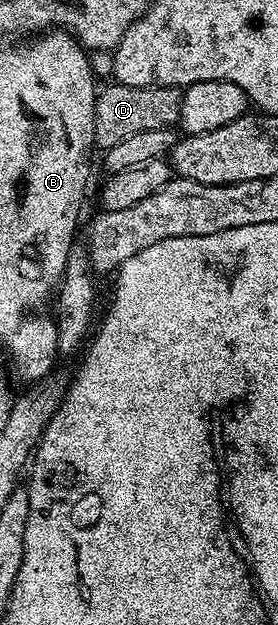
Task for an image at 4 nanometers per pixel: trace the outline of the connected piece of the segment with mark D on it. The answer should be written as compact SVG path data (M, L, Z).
M110 83L94 98L94 145L104 151L128 139L128 135L140 135L140 131L174 129L180 122L181 102L182 89L172 85L128 87Z

